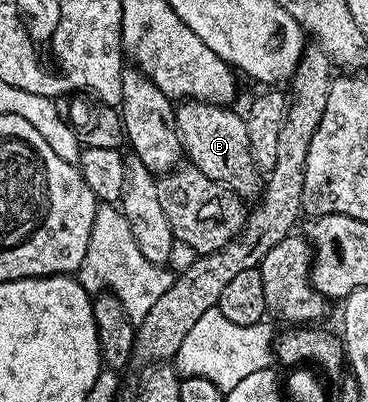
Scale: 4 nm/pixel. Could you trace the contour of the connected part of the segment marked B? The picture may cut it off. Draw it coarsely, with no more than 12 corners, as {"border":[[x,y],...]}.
{"border":[[182,100],[177,138],[192,168],[257,199],[244,116]]}

